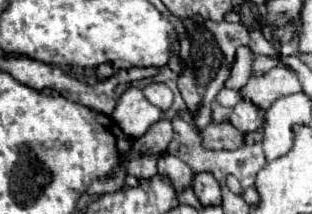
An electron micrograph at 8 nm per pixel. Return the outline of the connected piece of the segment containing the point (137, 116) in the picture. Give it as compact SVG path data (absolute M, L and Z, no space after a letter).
M131 85L119 95L117 107L111 117L123 129L123 133L137 139L161 119L161 109L151 105L139 87Z

